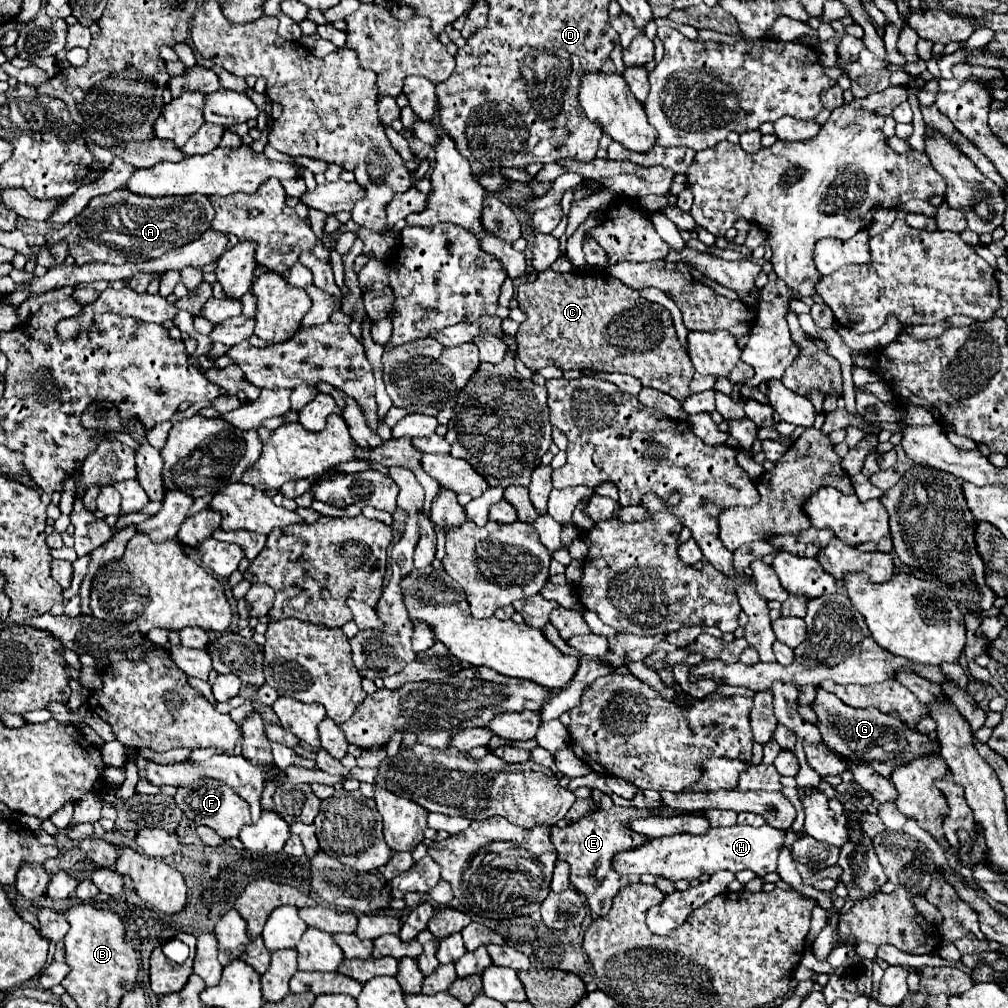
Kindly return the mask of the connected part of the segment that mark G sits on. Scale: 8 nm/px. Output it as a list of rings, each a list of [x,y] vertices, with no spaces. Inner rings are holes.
[[[817,689],[817,699],[811,707],[819,717],[817,727],[823,735],[823,741],[831,749],[839,751],[841,755],[845,755],[849,761],[857,765],[877,761],[877,765],[873,767],[883,777],[889,777],[897,767],[907,765],[915,757],[939,753],[937,741],[903,725],[897,713],[881,713],[879,709],[851,709],[843,705],[833,693],[827,693],[823,689]]]

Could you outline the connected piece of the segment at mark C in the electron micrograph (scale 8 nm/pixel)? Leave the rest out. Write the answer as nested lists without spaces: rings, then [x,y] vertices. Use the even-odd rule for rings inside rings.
[[[547,269],[539,273],[537,281],[519,285],[517,303],[527,313],[527,321],[523,321],[517,331],[517,355],[527,369],[539,371],[553,365],[561,371],[593,369],[599,373],[627,373],[637,377],[643,387],[655,387],[681,403],[691,395],[689,383],[695,369],[681,343],[677,343],[669,311],[661,305],[649,303],[639,295],[639,291],[627,289],[619,279],[589,273],[555,273]]]

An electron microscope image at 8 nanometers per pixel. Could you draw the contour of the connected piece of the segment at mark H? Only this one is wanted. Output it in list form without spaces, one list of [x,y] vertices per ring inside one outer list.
[[[771,825],[763,827],[711,827],[703,835],[689,835],[689,833],[679,833],[671,837],[659,837],[659,839],[649,839],[647,843],[621,851],[613,857],[611,865],[619,875],[643,875],[651,873],[653,877],[667,877],[669,881],[679,881],[679,879],[699,879],[699,875],[713,875],[715,871],[731,871],[739,873],[743,869],[753,871],[755,875],[763,877],[771,871],[777,869],[777,855],[779,855],[779,845],[783,845],[785,833],[781,829],[771,829]]]

